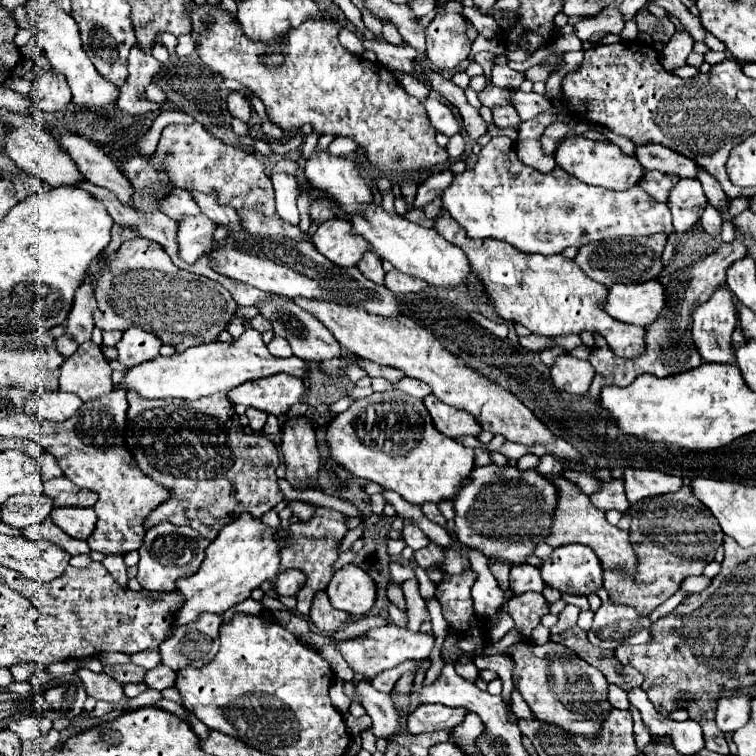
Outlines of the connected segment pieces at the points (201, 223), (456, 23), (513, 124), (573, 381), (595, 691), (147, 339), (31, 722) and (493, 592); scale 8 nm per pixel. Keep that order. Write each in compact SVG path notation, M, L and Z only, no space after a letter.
M187 216L179 222L179 232L177 232L177 242L179 242L179 256L187 262L193 264L207 246L211 246L215 232L215 224L205 216Z
M461 14L435 16L425 30L427 58L435 70L453 70L471 52L471 42L465 36L465 20Z
M499 106L499 108L493 108L493 120L499 128L515 128L519 130L519 124L521 124L521 118L517 114L517 110L513 106Z
M569 352L557 356L551 366L553 384L559 390L565 390L571 394L585 394L589 390L593 376L595 376L593 366L585 360L571 356Z
M517 642L507 652L513 654L515 660L513 682L537 720L555 724L561 730L583 738L599 736L599 726L603 726L603 718L607 714L605 710L611 710L613 706L607 702L609 682L597 668L589 666L569 648L555 642L547 642L543 646Z
M131 328L123 332L123 338L117 342L115 348L117 348L117 360L123 366L131 368L135 364L141 364L159 356L161 340L151 332Z
M27 716L19 722L11 722L9 730L13 730L21 740L35 740L45 736L51 730L51 720L47 716Z
M473 550L469 554L469 562L477 574L477 580L473 584L475 612L495 612L499 606L503 606L513 596L513 592L503 592L497 586L497 580L493 578L493 574L487 566L487 558L479 550Z

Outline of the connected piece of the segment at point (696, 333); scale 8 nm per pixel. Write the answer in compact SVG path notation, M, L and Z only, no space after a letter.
M721 286L693 312L693 342L705 362L735 364L735 348L731 342L733 330L735 308L731 304L731 290Z

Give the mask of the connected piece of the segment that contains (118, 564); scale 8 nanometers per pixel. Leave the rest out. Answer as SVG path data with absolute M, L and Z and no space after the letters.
M107 554L105 560L103 560L103 566L113 574L113 578L121 584L121 586L127 586L127 566L123 562L123 556L121 554Z

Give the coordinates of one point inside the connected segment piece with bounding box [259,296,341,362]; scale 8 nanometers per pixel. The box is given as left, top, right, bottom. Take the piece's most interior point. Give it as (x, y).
(310, 340)

